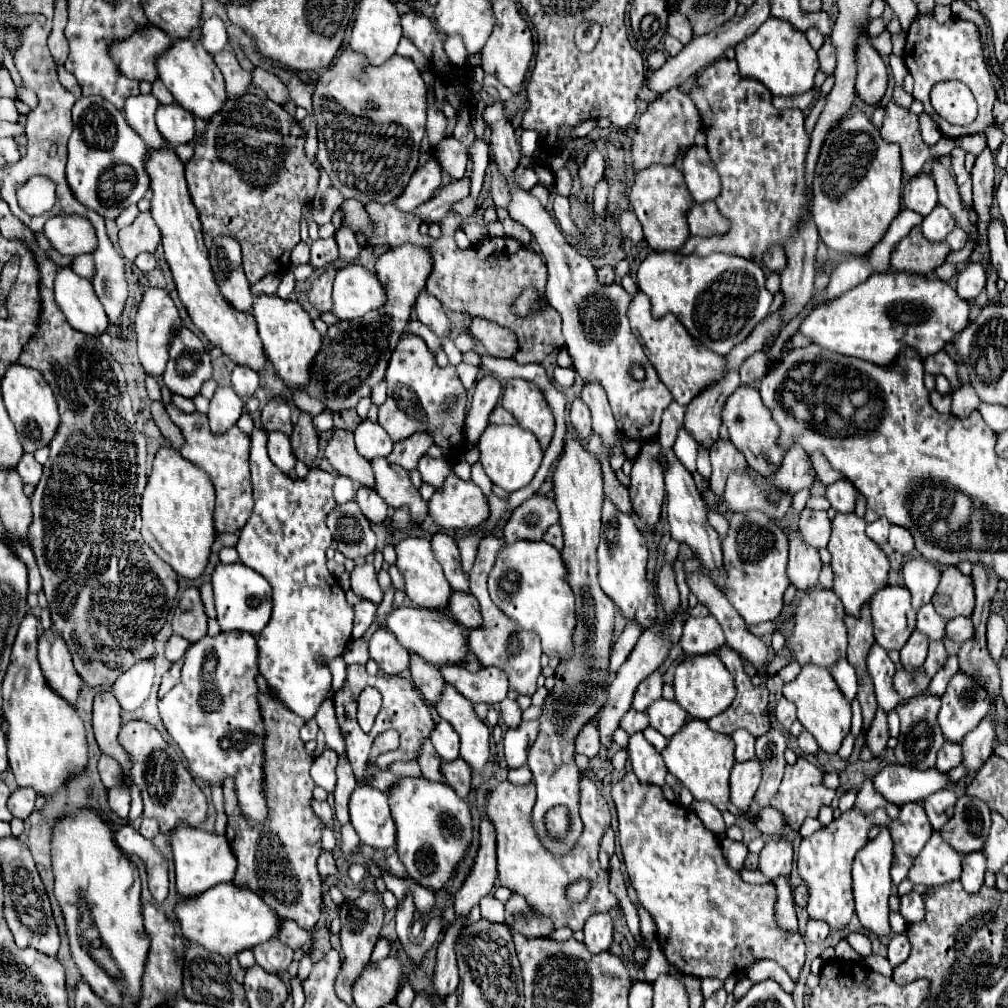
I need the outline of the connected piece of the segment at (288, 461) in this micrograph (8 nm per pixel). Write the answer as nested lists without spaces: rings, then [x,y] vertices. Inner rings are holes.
[[[270,432],[268,434],[268,454],[270,454],[270,460],[284,474],[288,474],[296,464],[296,456],[292,454],[292,448],[290,448],[290,438],[284,432]]]

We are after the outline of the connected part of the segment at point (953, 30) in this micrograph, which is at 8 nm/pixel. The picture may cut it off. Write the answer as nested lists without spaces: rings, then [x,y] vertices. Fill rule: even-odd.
[[[924,14],[916,16],[908,30],[904,62],[910,70],[910,74],[914,76],[914,98],[924,102],[924,110],[936,120],[936,124],[940,126],[940,132],[946,138],[958,138],[958,136],[970,136],[976,132],[984,132],[984,128],[994,122],[992,106],[996,102],[996,94],[994,94],[990,76],[986,72],[986,66],[982,64],[982,50],[980,50],[978,38],[976,38],[974,22],[962,20],[962,18],[950,18],[950,22],[938,24],[934,20],[934,16],[924,16]],[[944,80],[960,80],[972,90],[972,94],[978,102],[978,118],[972,124],[968,124],[968,126],[950,124],[944,118],[940,118],[936,114],[936,110],[932,108],[930,90],[934,88],[934,84],[944,82]]]

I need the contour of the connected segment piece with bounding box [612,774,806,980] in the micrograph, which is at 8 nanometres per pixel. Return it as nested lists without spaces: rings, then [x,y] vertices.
[[[626,774],[612,786],[612,800],[620,822],[620,848],[628,872],[628,880],[634,886],[642,906],[652,916],[660,948],[670,964],[682,974],[698,978],[718,978],[744,972],[754,962],[768,958],[778,962],[792,980],[804,966],[804,938],[800,934],[782,934],[774,924],[776,886],[748,884],[734,872],[722,854],[718,838],[702,824],[698,814],[690,808],[672,804],[664,798],[662,788],[642,784],[634,774]]]

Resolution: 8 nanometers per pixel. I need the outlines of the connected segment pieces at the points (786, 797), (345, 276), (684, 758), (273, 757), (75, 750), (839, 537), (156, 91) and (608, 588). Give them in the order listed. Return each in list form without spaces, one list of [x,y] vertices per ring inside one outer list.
[[[800,758],[794,766],[788,766],[788,768],[786,768],[784,780],[782,780],[780,785],[780,794],[776,794],[771,800],[771,804],[773,808],[784,812],[786,820],[790,822],[788,826],[790,826],[794,832],[800,830],[800,826],[802,826],[802,822],[804,822],[806,818],[816,818],[822,804],[832,804],[832,800],[834,800],[834,794],[836,794],[836,792],[834,792],[834,790],[828,790],[828,788],[822,784],[822,776],[824,776],[824,772],[822,772],[814,762],[810,762],[810,760],[806,760],[806,758]]]
[[[348,264],[338,270],[332,292],[332,314],[340,320],[356,320],[384,304],[384,288],[364,266]]]
[[[688,718],[682,730],[668,740],[668,746],[662,750],[662,756],[668,772],[682,780],[696,800],[712,802],[720,812],[730,810],[734,814],[740,814],[728,800],[728,778],[734,766],[734,742],[728,734],[710,730],[704,720]]]
[[[260,692],[258,700],[266,726],[264,784],[270,822],[264,828],[250,828],[240,814],[234,782],[224,782],[224,812],[228,816],[226,838],[238,860],[236,876],[232,882],[258,894],[280,918],[292,918],[300,928],[312,930],[320,918],[322,908],[322,878],[316,870],[316,860],[322,852],[320,820],[310,808],[314,790],[310,764],[314,756],[308,756],[304,752],[304,742],[300,740],[300,728],[304,726],[304,720],[292,714],[292,710],[288,710],[282,702],[278,702],[272,692]]]
[[[26,614],[12,646],[10,666],[2,682],[4,716],[8,722],[8,762],[18,780],[18,786],[32,786],[38,794],[50,796],[70,778],[72,772],[82,772],[88,760],[84,724],[74,706],[62,700],[54,688],[46,688],[46,678],[36,656],[38,618]]]
[[[854,512],[850,514],[836,514],[836,518],[832,520],[832,536],[828,542],[828,552],[832,554],[832,570],[834,570],[834,586],[832,590],[836,592],[836,596],[842,600],[844,608],[848,614],[858,616],[860,614],[860,606],[864,602],[868,602],[880,588],[886,586],[888,582],[888,556],[882,552],[882,548],[878,544],[874,544],[868,536],[866,536],[866,520],[858,518]]]
[[[154,80],[154,82],[152,82],[152,94],[154,94],[162,104],[172,104],[172,102],[174,102],[172,94],[166,90],[166,86],[164,86],[160,80]]]
[[[604,498],[602,504],[602,536],[596,558],[598,558],[598,580],[608,598],[612,598],[612,602],[622,610],[626,618],[636,618],[644,630],[650,628],[650,624],[658,616],[658,604],[654,584],[646,580],[646,562],[648,562],[646,540],[638,530],[634,518],[622,514],[612,504],[610,498]]]

